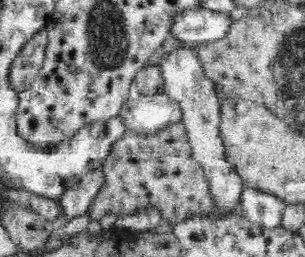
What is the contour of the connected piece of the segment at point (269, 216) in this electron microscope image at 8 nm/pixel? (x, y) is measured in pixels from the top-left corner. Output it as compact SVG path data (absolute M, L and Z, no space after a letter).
M245 188L243 203L240 206L241 216L260 224L264 228L275 228L282 225L286 203L273 194Z

